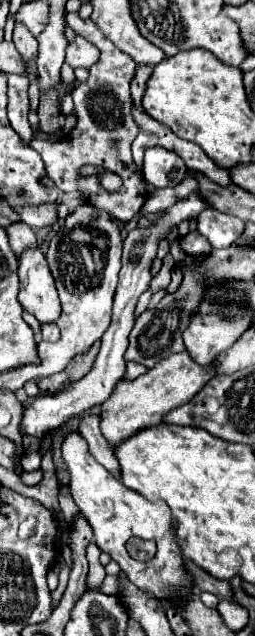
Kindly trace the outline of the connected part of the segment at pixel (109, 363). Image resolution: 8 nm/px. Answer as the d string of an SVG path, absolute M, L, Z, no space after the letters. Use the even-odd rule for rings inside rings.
M189 196L179 200L173 208L169 208L159 220L153 222L153 226L147 228L133 228L127 238L123 240L123 268L119 272L119 286L115 292L115 302L113 302L113 316L111 316L111 326L109 330L103 334L101 338L101 350L97 354L97 360L91 368L91 372L87 376L83 376L81 380L77 380L77 384L73 382L65 392L57 394L57 396L45 396L45 398L37 398L25 412L23 412L23 420L21 420L21 430L25 434L37 436L41 438L43 434L47 434L53 428L59 428L61 424L65 424L69 418L87 412L89 408L103 404L111 394L113 388L123 380L125 376L125 350L129 346L129 334L133 330L135 324L135 306L139 296L149 288L151 282L151 262L155 260L157 254L157 244L161 238L167 236L169 228L179 224L185 218L195 218L199 212L203 212L209 204L205 204L205 200L201 200L201 196Z

